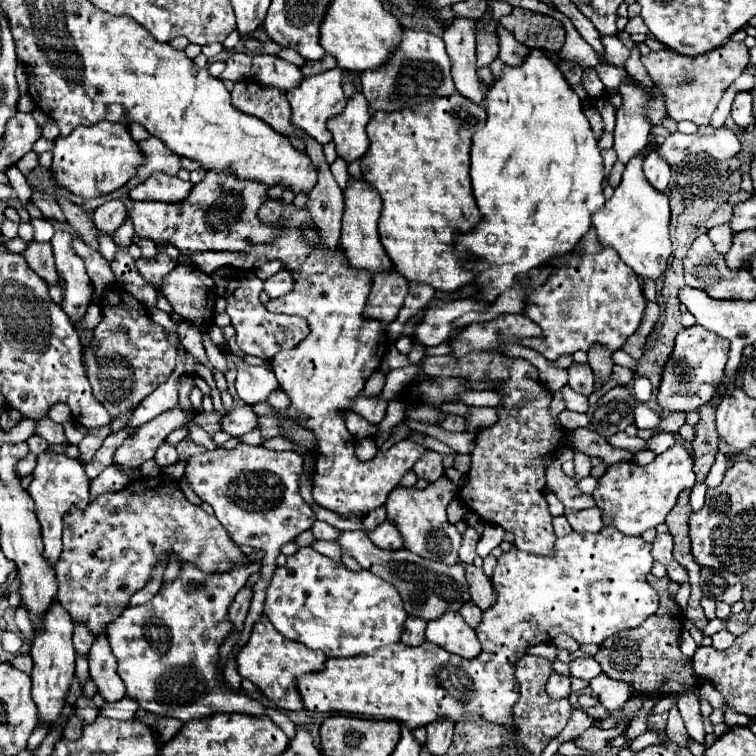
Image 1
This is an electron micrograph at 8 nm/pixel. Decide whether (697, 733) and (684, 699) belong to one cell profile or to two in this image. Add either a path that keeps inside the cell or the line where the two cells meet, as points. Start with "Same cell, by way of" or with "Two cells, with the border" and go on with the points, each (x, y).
Same cell, by way of (693, 716)

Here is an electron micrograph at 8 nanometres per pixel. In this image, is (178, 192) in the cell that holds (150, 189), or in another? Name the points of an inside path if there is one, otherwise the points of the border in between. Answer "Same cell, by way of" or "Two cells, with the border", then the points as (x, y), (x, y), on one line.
Same cell, by way of (164, 191)

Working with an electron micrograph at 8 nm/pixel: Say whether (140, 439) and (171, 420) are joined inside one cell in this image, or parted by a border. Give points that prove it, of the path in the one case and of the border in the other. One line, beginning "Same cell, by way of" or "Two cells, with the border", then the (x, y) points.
Same cell, by way of (155, 427)

